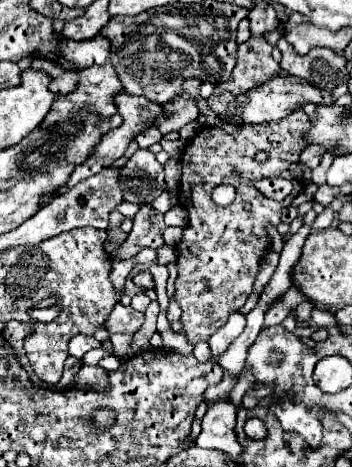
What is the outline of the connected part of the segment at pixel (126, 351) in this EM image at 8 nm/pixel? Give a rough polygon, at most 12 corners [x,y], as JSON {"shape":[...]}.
{"shape":[[111,334],[116,357],[134,355],[130,347],[133,336]]}

